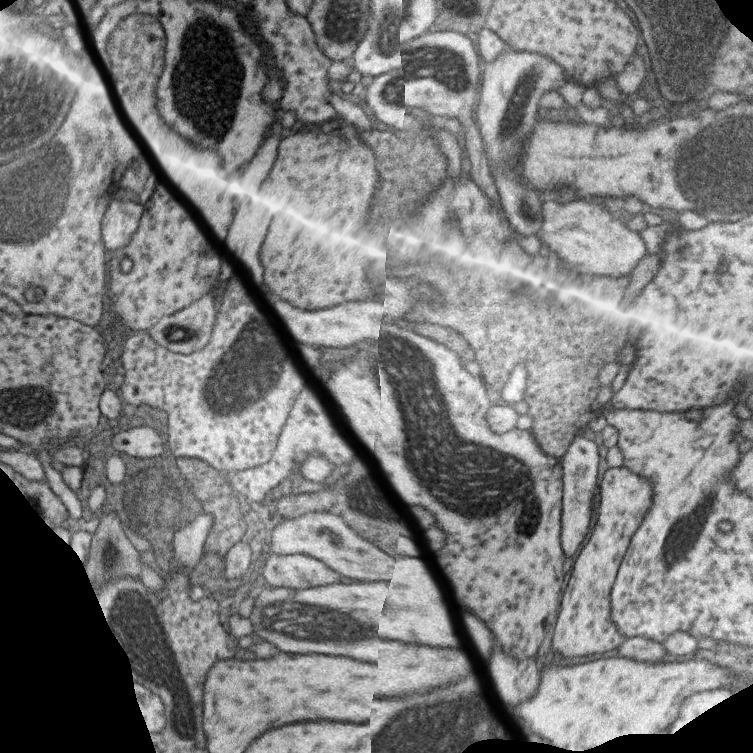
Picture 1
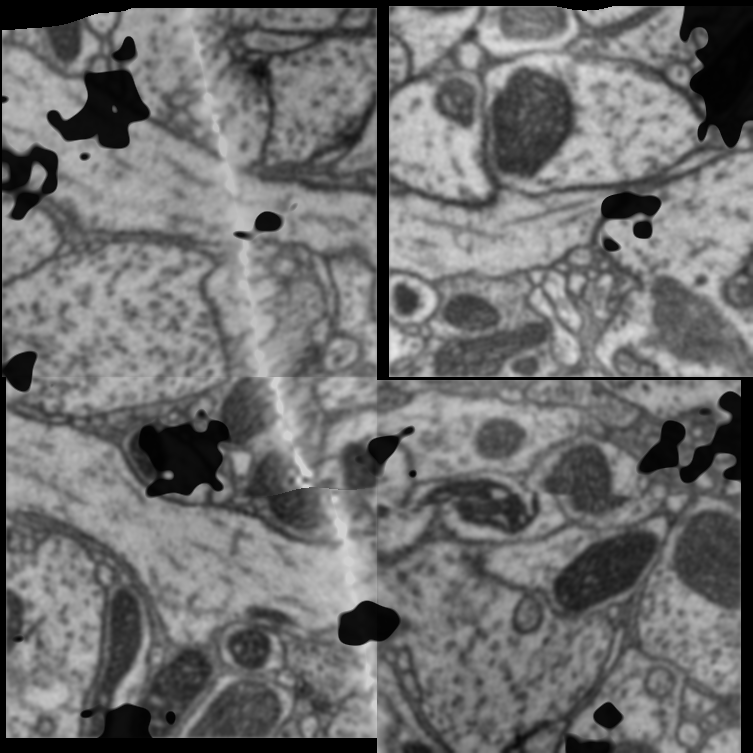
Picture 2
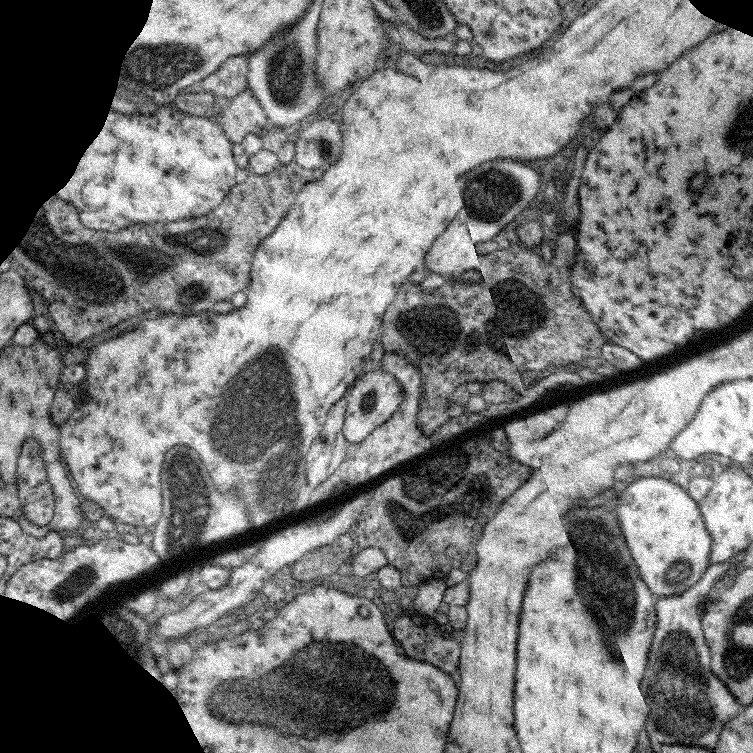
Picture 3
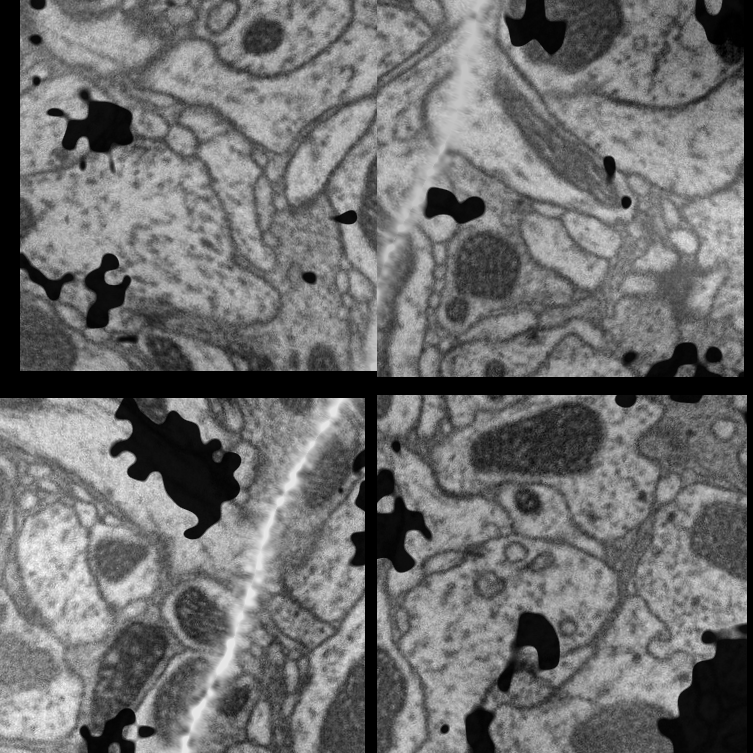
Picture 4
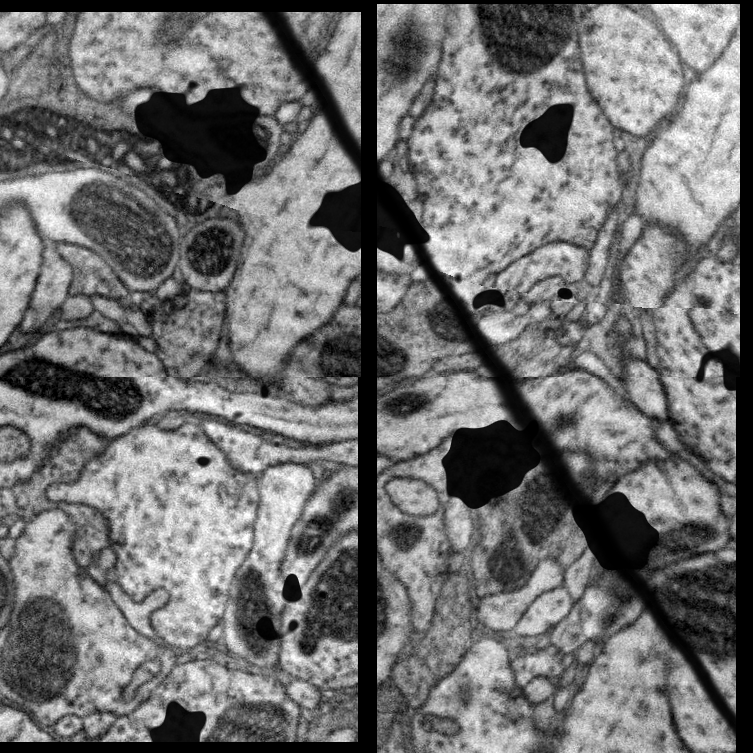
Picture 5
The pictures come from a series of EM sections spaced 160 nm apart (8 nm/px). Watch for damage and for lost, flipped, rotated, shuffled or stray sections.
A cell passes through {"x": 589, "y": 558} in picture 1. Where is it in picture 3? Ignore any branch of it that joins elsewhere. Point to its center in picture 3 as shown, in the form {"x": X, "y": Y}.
{"x": 735, "y": 511}

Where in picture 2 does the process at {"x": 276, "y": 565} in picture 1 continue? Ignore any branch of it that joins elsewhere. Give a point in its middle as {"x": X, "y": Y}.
{"x": 556, "y": 284}

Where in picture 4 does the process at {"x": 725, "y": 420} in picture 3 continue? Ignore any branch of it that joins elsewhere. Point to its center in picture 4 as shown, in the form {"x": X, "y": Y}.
{"x": 289, "y": 13}

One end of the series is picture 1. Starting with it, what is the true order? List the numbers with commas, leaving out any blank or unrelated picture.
1, 4, 5, 2, 3

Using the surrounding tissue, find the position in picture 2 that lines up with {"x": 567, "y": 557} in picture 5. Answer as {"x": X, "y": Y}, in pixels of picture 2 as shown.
{"x": 516, "y": 283}

